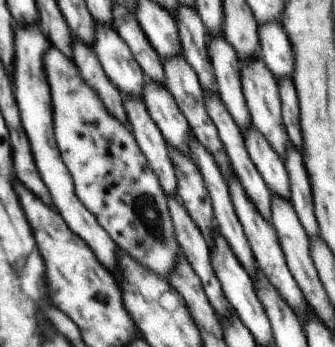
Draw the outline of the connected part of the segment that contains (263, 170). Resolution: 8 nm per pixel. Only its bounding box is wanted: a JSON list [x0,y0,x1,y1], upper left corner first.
[243,123,289,200]

